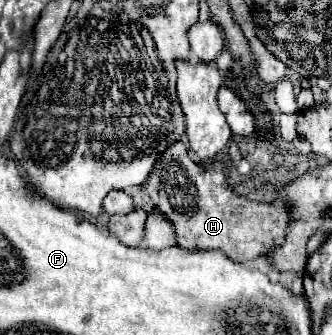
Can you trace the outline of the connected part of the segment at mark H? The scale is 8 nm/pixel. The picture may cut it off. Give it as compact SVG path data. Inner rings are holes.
M170 144L146 182L156 210L164 214L176 230L176 244L184 250L222 250L236 262L254 260L274 252L286 240L290 222L290 202L254 202L232 192L226 164L215 162L209 168L194 164L186 156L186 144Z

